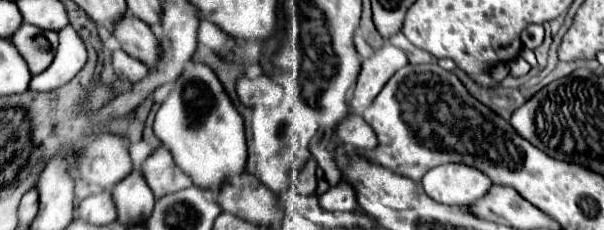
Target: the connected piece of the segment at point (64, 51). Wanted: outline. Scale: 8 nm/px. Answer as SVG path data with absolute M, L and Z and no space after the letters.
M67 25L59 31L59 49L53 63L29 83L31 91L51 91L65 85L73 75L77 75L87 61L87 49L77 35L77 31Z

